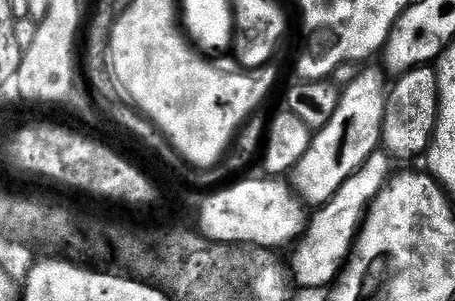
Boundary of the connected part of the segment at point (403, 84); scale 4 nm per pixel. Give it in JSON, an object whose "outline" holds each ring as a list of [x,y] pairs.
{"outline":[[[423,66],[413,68],[410,72],[397,77],[393,81],[386,98],[386,113],[383,116],[382,137],[398,150],[398,156],[402,160],[410,160],[418,156],[422,151],[431,147],[434,138],[434,128],[438,124],[438,73],[433,67]]]}

